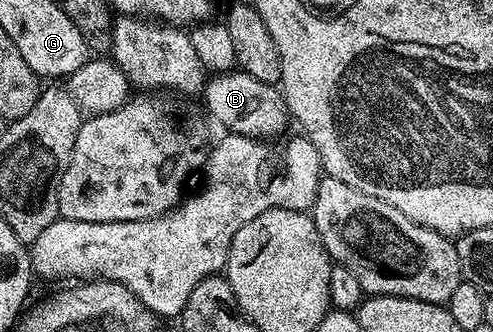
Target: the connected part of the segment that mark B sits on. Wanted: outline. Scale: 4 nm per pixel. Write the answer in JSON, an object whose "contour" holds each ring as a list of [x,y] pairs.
{"contour":[[[233,70],[218,72],[207,77],[202,93],[202,101],[208,112],[228,132],[236,132],[239,136],[255,136],[257,138],[276,138],[287,124],[290,124],[290,113],[284,107],[283,95],[274,84],[258,82],[250,74]]]}

